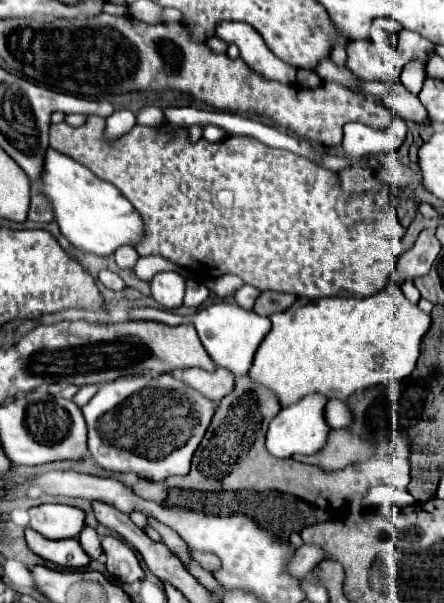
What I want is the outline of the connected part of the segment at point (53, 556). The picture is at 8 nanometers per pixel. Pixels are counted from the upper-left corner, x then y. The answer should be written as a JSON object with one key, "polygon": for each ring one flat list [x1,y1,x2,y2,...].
{"polygon":[[25,529,25,539,29,549,39,555,41,559,57,565,57,567,69,567,69,569,79,569,89,565,89,557,83,553,79,543,75,539,45,539,43,535,35,533,33,529]]}

